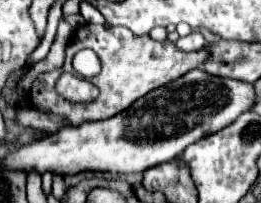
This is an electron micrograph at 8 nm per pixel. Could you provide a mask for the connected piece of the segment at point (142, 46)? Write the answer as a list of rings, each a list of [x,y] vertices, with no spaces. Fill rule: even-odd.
[[[85,24],[75,30],[75,34],[67,46],[67,56],[65,56],[63,68],[39,74],[39,78],[35,80],[35,84],[29,92],[29,102],[33,108],[41,108],[45,112],[55,112],[55,114],[65,114],[71,126],[91,122],[91,120],[105,120],[105,118],[119,114],[121,110],[127,110],[137,98],[145,96],[147,92],[155,90],[159,86],[165,86],[169,82],[181,78],[189,70],[205,64],[209,58],[211,58],[209,46],[205,46],[197,52],[183,52],[169,40],[155,42],[149,36],[135,36],[129,28],[123,28],[123,26]],[[81,48],[91,48],[101,60],[101,72],[95,78],[91,78],[91,84],[99,88],[99,96],[91,102],[63,100],[63,96],[55,90],[55,82],[61,78],[63,72],[77,74],[71,66],[71,58]]]

